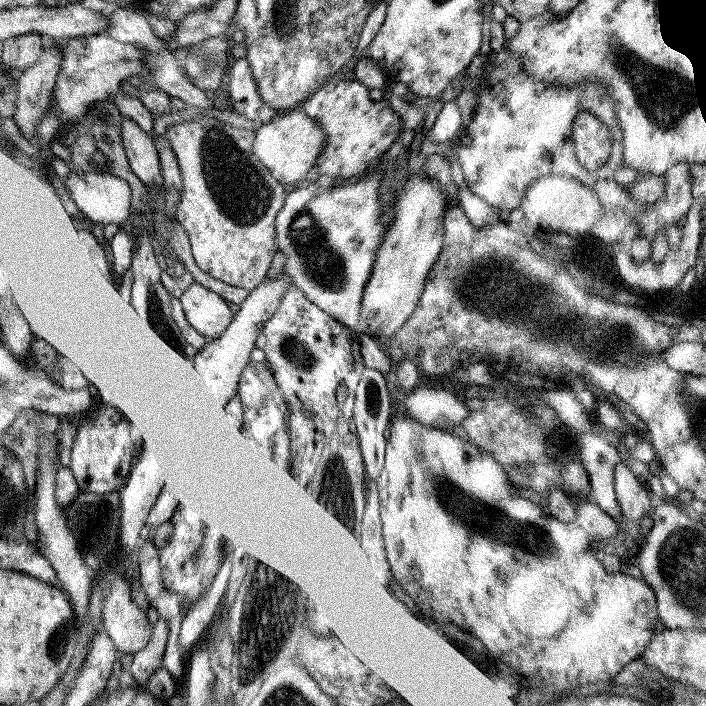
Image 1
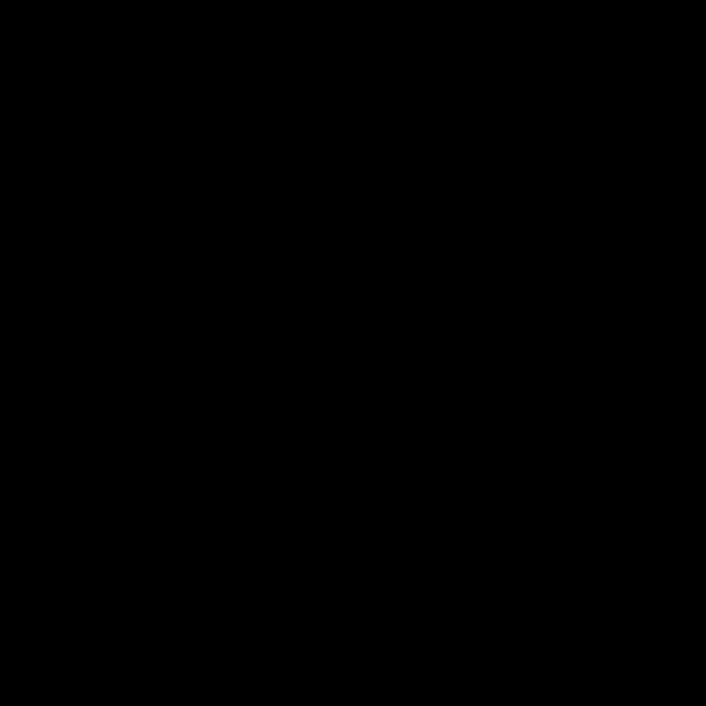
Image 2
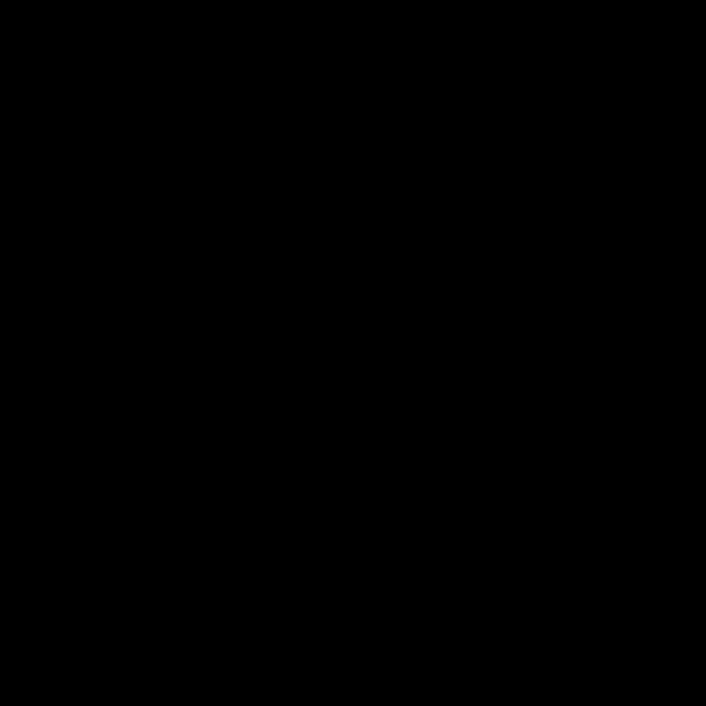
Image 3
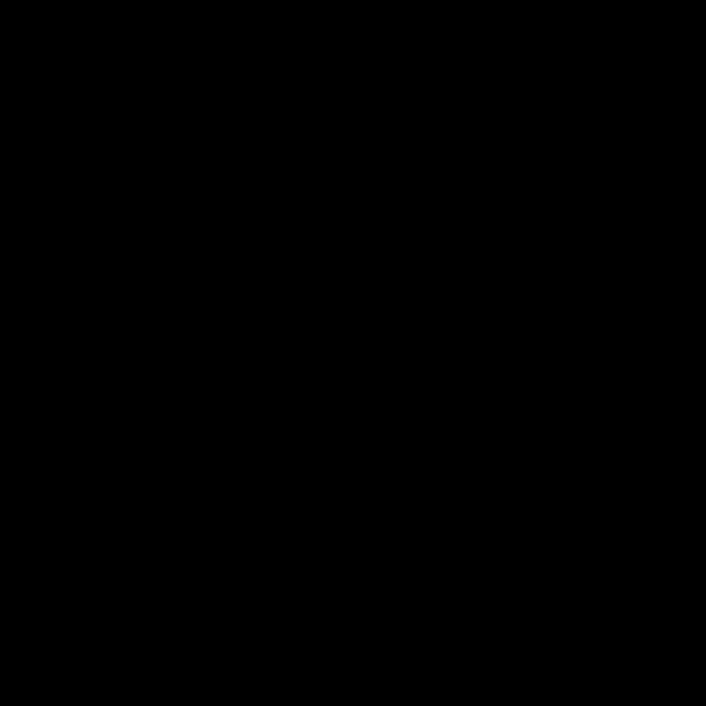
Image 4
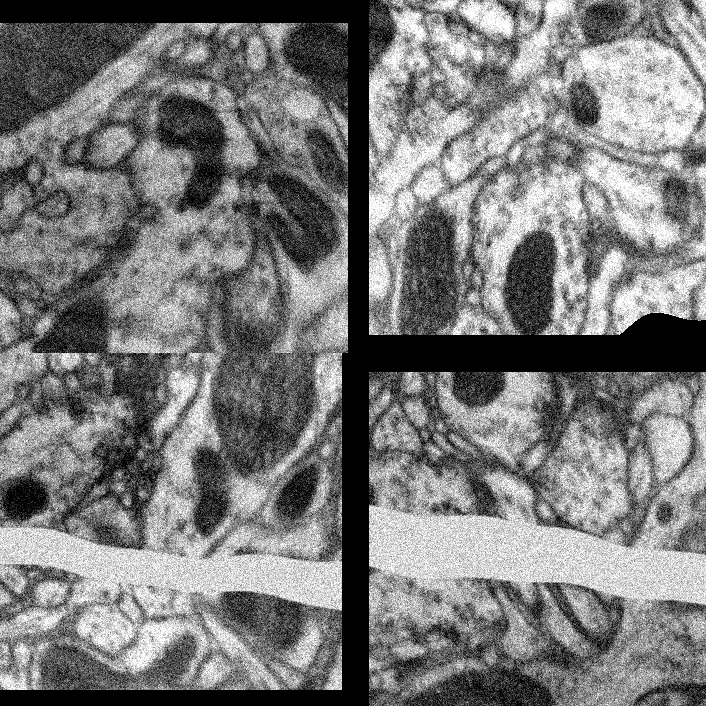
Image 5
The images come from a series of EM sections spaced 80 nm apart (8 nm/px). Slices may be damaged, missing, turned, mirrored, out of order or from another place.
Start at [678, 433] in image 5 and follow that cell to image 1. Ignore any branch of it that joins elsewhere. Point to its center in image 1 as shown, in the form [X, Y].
[293, 142]

